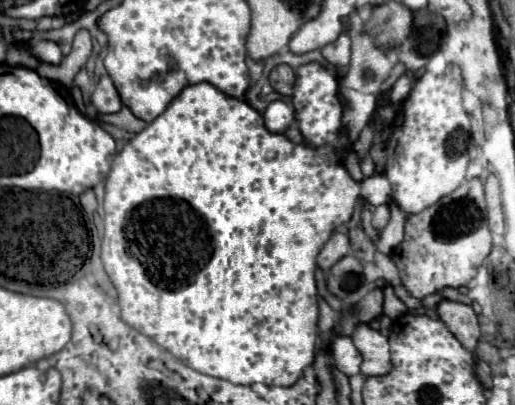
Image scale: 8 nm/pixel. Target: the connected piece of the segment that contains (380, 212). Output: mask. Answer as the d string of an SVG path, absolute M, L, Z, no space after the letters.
M381 204L373 212L373 226L375 228L383 228L387 222L389 222L389 206L387 204Z

